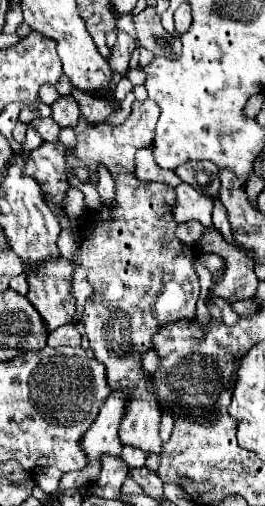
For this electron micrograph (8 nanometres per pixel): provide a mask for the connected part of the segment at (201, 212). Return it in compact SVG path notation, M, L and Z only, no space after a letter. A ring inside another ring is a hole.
M190 184L176 186L176 208L174 208L174 220L178 222L190 222L198 220L204 226L212 226L212 210L214 210L214 198L202 196L196 188Z

